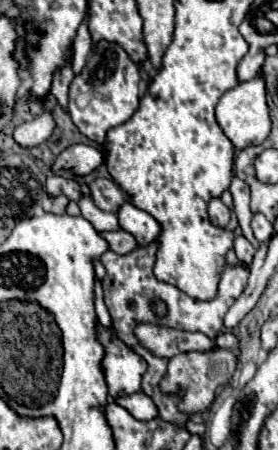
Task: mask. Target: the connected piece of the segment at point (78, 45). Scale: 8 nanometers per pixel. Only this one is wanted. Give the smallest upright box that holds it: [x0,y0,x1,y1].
[71,17,91,75]

